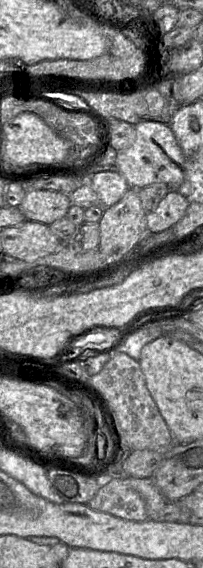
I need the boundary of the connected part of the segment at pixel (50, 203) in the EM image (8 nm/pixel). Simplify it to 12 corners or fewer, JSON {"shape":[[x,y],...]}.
{"shape":[[27,190],[26,220],[48,226],[66,217],[69,195]]}

